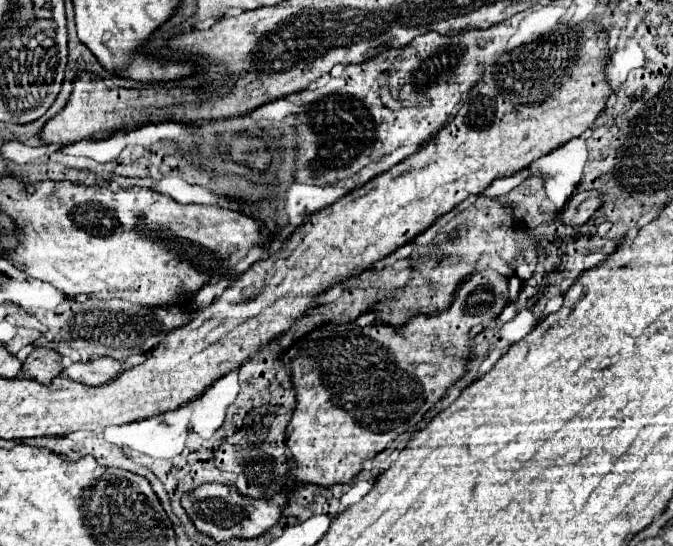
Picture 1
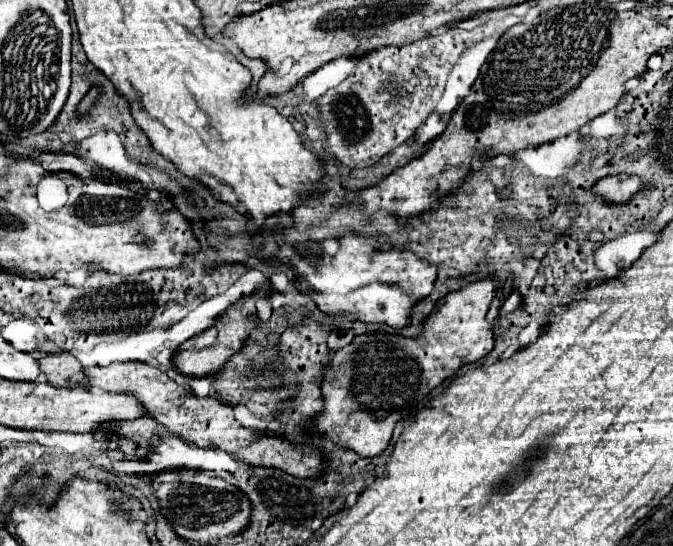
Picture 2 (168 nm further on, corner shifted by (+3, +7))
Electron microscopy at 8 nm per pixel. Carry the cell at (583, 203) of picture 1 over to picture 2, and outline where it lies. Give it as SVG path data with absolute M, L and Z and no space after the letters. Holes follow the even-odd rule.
M613 175L605 177L595 185L595 191L611 203L627 203L645 185L637 175Z

